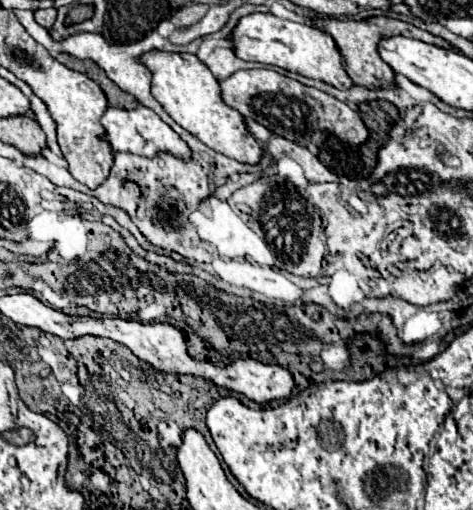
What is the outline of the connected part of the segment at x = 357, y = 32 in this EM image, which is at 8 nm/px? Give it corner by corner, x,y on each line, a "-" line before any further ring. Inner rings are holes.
317,16
313,20
313,26
319,28
319,30
323,30
323,32
327,32
327,34
331,34
331,38
335,38
335,44
339,46
339,52
341,52
341,58
343,58
343,68
347,70
349,78
355,84
361,84
361,86
367,86
367,88
377,88
377,86
385,88
385,86
389,86
389,84
395,82
393,70
381,60
381,56
377,52
377,44
385,36
403,34
403,36
411,36
411,38
417,38
417,40
423,40
423,42
429,42
429,44
435,44
435,46
451,48
443,38
437,38
437,36
433,36
433,34
421,30
421,28
415,28
409,22
387,18
387,16
371,16
371,18
365,18
365,20

